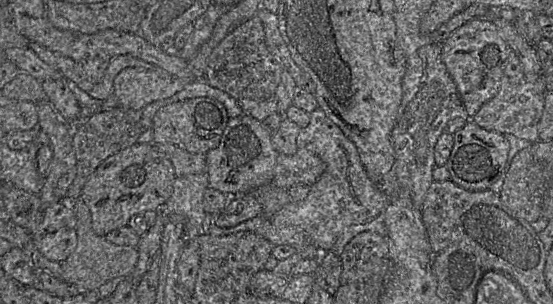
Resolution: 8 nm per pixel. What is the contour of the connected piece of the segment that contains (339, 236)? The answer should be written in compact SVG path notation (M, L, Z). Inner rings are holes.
M317 106L310 113L309 124L300 129L297 147L316 154L325 164L325 171L311 186L303 203L289 203L271 217L259 215L232 228L212 225L214 216L209 216L205 233L230 235L252 232L268 240L274 247L315 246L322 253L332 251L337 256L340 256L344 247L360 233L375 232L386 235L384 219L387 196L368 177L355 144L320 107Z

